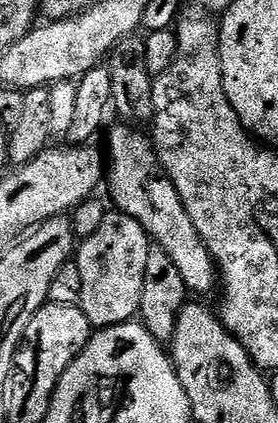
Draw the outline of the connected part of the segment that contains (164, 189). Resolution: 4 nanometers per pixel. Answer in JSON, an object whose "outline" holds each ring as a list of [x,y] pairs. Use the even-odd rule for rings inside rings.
{"outline":[[[122,122],[115,125],[106,140],[105,148],[108,153],[108,184],[110,180],[113,207],[140,222],[151,241],[164,249],[168,258],[172,258],[172,263],[180,270],[191,293],[210,292],[213,288],[215,291],[218,279],[214,259],[210,257],[208,246],[204,246],[200,234],[196,234],[196,226],[192,226],[192,218],[188,218],[180,202],[180,194],[176,194],[172,182],[164,175],[147,133],[145,136],[142,130]]]}

